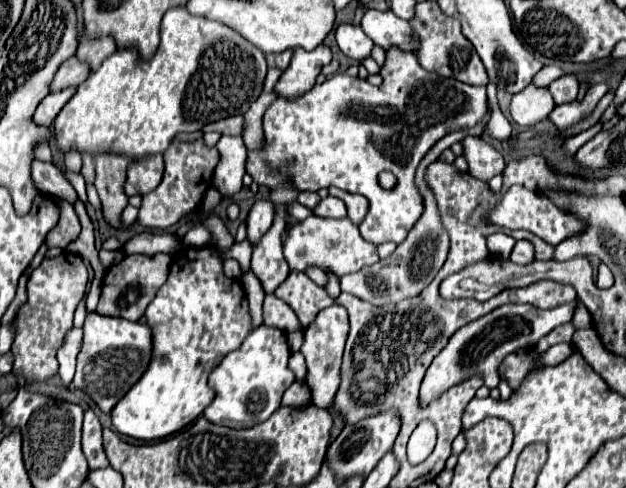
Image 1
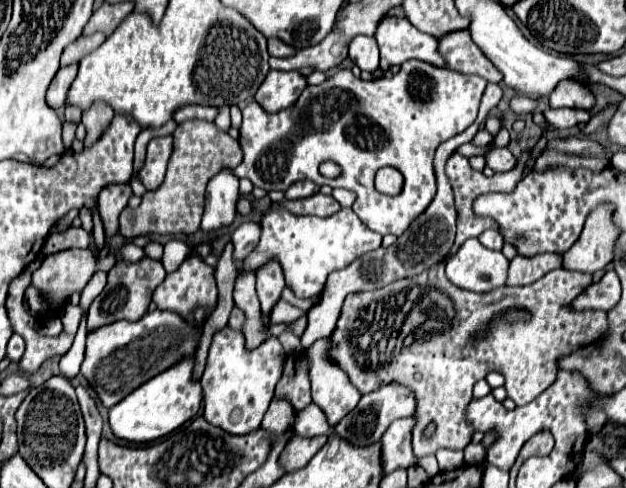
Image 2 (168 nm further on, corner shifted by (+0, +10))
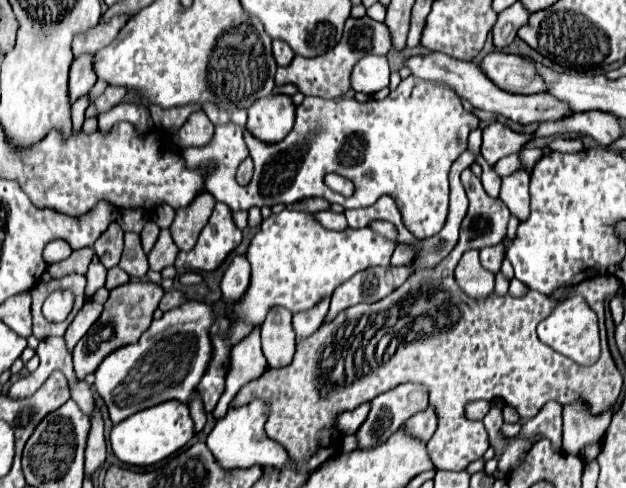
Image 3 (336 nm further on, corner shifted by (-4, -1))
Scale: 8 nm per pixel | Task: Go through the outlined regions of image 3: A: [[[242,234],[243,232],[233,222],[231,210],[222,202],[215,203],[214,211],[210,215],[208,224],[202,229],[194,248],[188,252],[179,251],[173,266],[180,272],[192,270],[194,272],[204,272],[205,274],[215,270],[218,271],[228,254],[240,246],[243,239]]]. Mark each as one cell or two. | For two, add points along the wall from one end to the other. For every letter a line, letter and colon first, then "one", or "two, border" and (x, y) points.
A: one

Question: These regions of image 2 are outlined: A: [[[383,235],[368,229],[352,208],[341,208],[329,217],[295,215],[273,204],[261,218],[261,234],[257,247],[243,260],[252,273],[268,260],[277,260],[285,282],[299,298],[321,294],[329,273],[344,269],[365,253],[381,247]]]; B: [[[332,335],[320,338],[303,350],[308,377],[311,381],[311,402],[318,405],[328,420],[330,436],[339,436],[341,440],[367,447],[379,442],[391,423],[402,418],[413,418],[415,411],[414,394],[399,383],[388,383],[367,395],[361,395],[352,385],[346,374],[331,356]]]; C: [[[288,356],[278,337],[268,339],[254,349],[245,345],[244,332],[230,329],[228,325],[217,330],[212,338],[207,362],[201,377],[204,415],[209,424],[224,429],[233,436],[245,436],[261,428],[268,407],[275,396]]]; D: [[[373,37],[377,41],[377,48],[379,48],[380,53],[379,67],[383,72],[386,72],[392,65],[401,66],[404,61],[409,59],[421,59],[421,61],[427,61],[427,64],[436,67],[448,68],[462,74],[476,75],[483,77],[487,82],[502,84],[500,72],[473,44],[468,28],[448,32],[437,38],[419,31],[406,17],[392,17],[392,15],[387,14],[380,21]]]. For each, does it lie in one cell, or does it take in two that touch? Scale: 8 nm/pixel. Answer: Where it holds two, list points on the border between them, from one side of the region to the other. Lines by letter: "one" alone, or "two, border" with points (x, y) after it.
A: one
B: two, border (362, 395), (357, 403), (335, 425), (333, 431), (336, 434)
C: one
D: two, border (437, 38), (437, 52), (443, 59), (445, 67)

